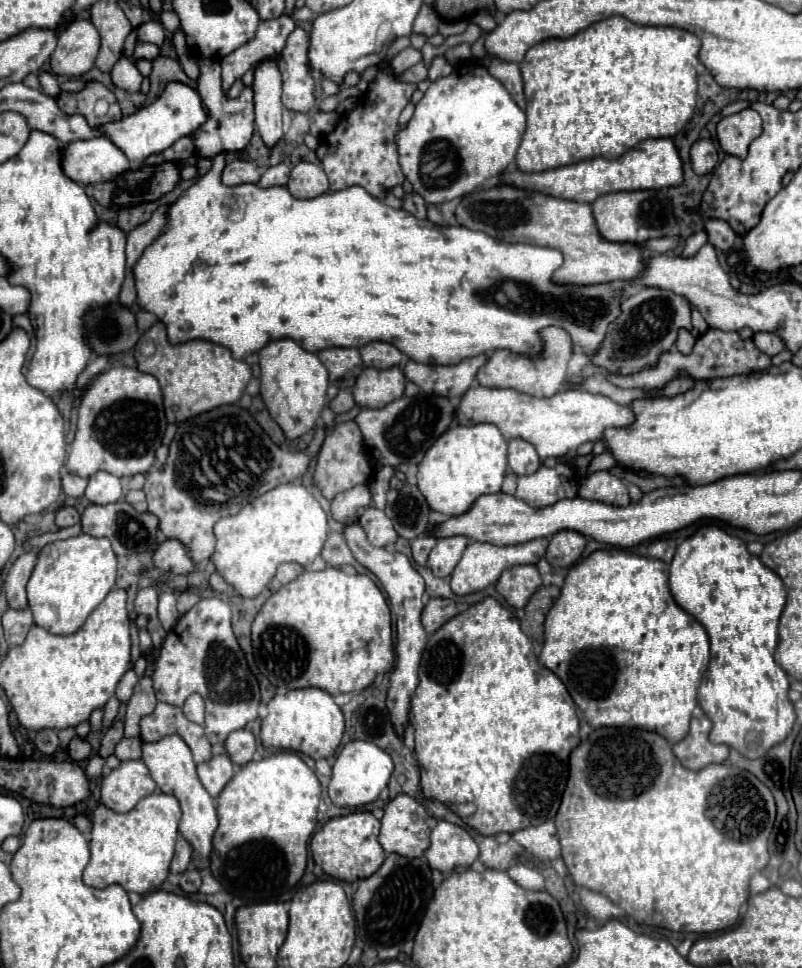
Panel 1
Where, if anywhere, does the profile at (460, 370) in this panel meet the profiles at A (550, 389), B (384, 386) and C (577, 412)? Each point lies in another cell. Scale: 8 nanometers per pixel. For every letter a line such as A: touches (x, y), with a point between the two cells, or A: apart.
A: touches (480, 367)
B: touches (403, 373)
C: touches (467, 390)

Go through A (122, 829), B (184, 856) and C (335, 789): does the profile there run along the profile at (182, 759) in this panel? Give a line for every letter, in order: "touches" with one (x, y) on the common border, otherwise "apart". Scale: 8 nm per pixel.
A: touches (179, 805)
B: touches (189, 843)
C: apart

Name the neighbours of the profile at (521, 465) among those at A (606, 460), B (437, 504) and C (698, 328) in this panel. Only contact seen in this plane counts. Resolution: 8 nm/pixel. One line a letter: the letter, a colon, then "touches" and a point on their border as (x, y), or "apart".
A: apart
B: touches (506, 455)
C: apart

